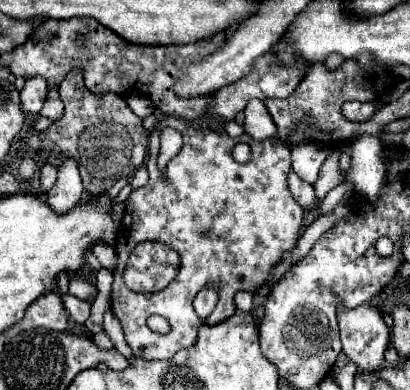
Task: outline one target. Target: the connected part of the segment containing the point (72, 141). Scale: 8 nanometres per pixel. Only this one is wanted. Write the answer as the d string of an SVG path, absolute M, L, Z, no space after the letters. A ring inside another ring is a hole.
M72 70L60 84L60 98L64 102L64 116L40 132L40 158L28 158L20 164L20 178L30 180L42 164L60 164L62 158L78 162L80 176L88 194L98 196L110 190L120 178L130 178L144 164L148 154L148 132L142 120L114 94L94 94L84 86L82 70Z

